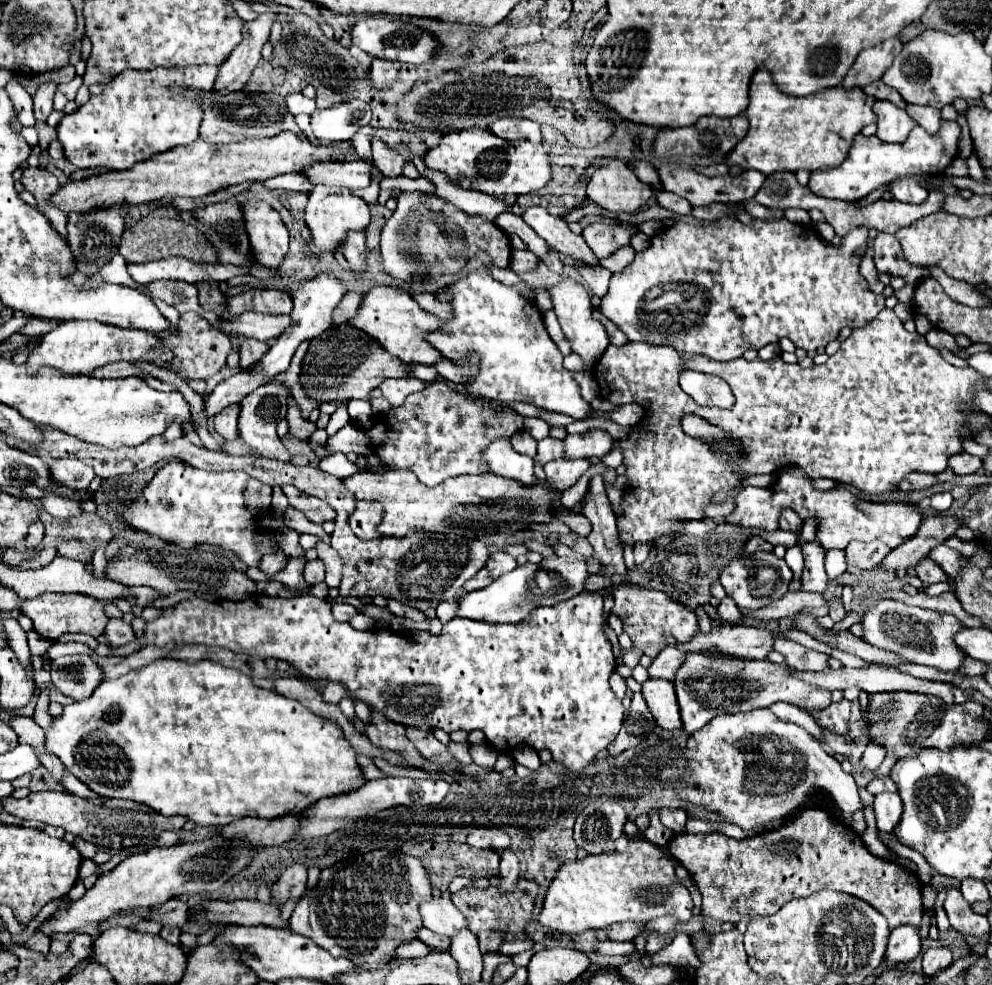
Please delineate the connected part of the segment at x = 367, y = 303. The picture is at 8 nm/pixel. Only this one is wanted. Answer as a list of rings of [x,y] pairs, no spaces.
[[[374,286],[366,298],[362,300],[362,306],[356,314],[356,318],[350,320],[350,324],[358,330],[364,330],[368,336],[376,338],[384,350],[388,350],[392,356],[400,358],[406,364],[426,364],[434,366],[440,360],[444,360],[444,354],[440,354],[426,338],[428,330],[440,330],[440,320],[434,314],[424,312],[418,302],[400,288],[390,286]]]

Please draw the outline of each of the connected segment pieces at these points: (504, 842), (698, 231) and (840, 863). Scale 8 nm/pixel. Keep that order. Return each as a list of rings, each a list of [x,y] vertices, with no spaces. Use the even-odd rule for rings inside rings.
[[[474,828],[468,832],[466,838],[468,846],[474,848],[490,848],[490,850],[498,850],[498,848],[508,848],[510,844],[510,836],[502,830],[490,830],[490,828]]]
[[[736,216],[720,218],[720,222],[714,224],[714,226],[688,226],[688,224],[678,222],[672,228],[662,228],[660,232],[656,232],[650,238],[650,246],[644,252],[636,252],[634,262],[630,266],[626,266],[622,272],[618,272],[618,274],[614,274],[610,278],[610,288],[608,288],[608,294],[602,298],[600,312],[608,320],[612,320],[632,342],[672,346],[672,348],[676,348],[680,352],[680,356],[684,360],[688,360],[692,356],[706,356],[710,360],[734,360],[734,358],[740,358],[750,348],[760,350],[762,346],[766,346],[770,342],[778,342],[780,338],[790,338],[798,348],[804,348],[806,352],[812,352],[812,350],[824,348],[828,342],[836,340],[838,332],[842,328],[846,328],[846,326],[852,328],[852,330],[860,328],[860,326],[866,326],[884,308],[886,298],[882,294],[874,294],[874,292],[868,290],[868,282],[858,272],[860,258],[852,256],[854,250],[864,248],[866,238],[868,238],[868,230],[866,228],[856,228],[848,236],[842,238],[840,248],[834,248],[832,244],[824,244],[814,228],[806,230],[804,226],[788,222],[786,218],[782,218],[778,222],[754,220],[752,226],[742,224]]]
[[[806,808],[796,818],[788,820],[780,830],[766,830],[744,840],[734,840],[724,834],[676,834],[670,840],[668,850],[682,866],[688,868],[694,884],[698,886],[702,894],[702,914],[718,922],[738,924],[744,916],[750,916],[750,920],[756,916],[770,916],[792,898],[810,896],[830,888],[868,902],[886,918],[890,930],[902,924],[916,928],[922,924],[924,908],[918,878],[914,880],[914,874],[900,864],[872,856],[852,828],[844,828],[844,824],[820,808]]]

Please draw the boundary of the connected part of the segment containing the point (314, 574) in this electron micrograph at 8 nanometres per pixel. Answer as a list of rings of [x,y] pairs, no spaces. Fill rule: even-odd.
[[[312,560],[304,566],[304,580],[308,584],[318,584],[318,582],[324,582],[324,564],[322,560]]]

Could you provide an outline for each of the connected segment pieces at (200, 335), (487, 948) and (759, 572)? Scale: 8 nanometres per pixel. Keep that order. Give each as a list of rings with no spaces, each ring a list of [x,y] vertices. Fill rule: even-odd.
[[[194,312],[182,314],[180,318],[180,330],[172,336],[166,336],[164,340],[158,338],[160,346],[174,352],[174,360],[170,362],[170,368],[174,372],[180,370],[180,374],[184,374],[184,378],[210,378],[214,376],[224,364],[226,364],[226,356],[230,354],[230,338],[218,330],[212,330],[212,326],[208,324],[208,320],[200,318]]]
[[[520,880],[516,890],[512,894],[500,894],[498,888],[462,888],[460,892],[452,894],[452,902],[456,902],[458,910],[466,916],[468,928],[478,936],[481,952],[498,953],[504,944],[504,934],[506,932],[526,932],[526,924],[530,922],[532,910],[534,910],[534,900],[538,896],[538,884],[534,880]]]
[[[764,552],[762,558],[754,558],[754,560],[734,558],[720,574],[720,584],[724,586],[726,594],[736,602],[736,606],[744,616],[780,600],[788,592],[790,580],[792,580],[792,570],[788,568],[786,560],[776,558],[772,552]]]

